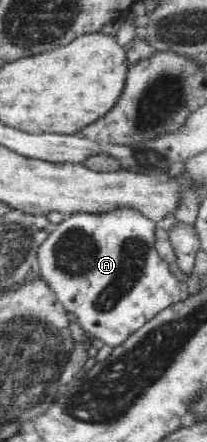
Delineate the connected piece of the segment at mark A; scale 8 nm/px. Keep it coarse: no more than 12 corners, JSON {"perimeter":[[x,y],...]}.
{"perimeter":[[135,208],[65,217],[40,278],[93,340],[120,346],[189,288]]}

